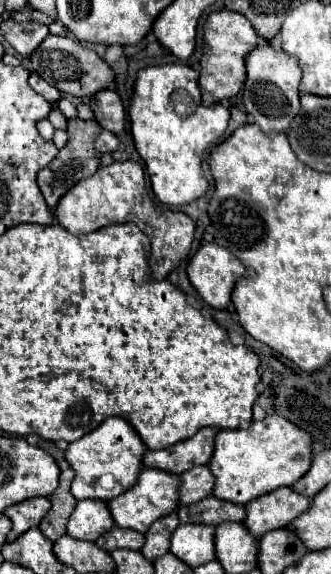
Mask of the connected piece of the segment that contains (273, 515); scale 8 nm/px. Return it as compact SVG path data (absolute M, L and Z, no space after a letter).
M279 487L259 499L253 499L245 505L245 527L253 533L255 539L261 535L289 525L297 515L309 507L311 499L295 493L291 487Z

